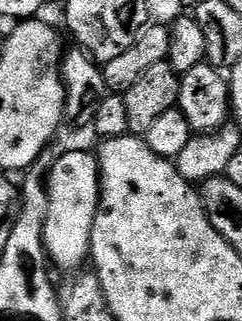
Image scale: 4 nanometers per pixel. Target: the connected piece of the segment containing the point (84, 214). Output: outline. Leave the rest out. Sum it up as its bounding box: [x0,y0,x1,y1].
[43,152,99,274]

